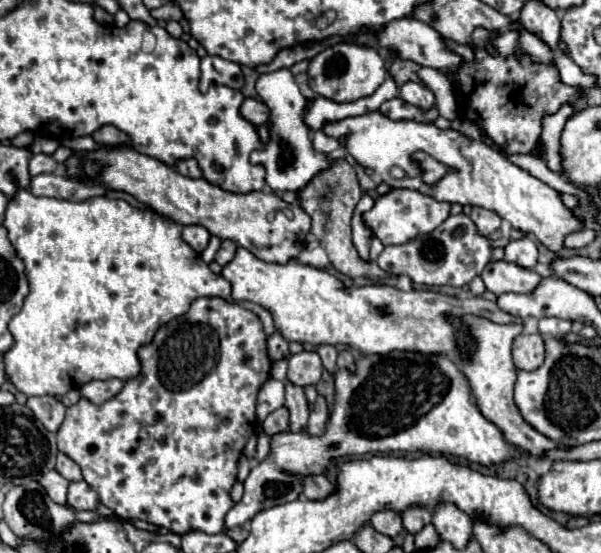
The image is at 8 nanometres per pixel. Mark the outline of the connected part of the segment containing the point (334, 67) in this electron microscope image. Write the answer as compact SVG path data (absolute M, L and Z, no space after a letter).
M341 42L319 52L309 62L307 76L309 76L309 88L317 96L323 96L341 104L341 102L353 102L363 96L371 96L387 78L387 68L385 68L385 60L375 48Z

